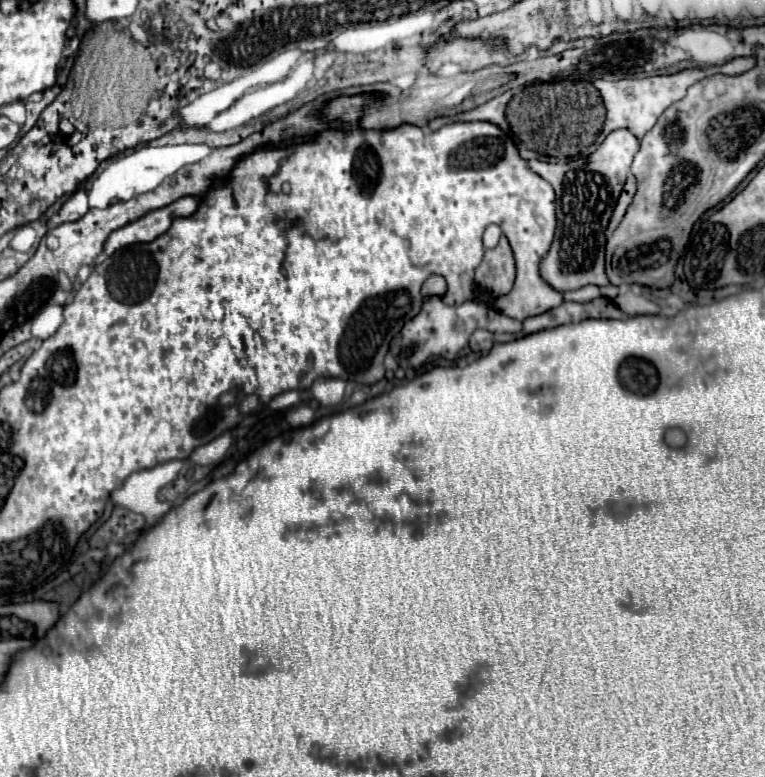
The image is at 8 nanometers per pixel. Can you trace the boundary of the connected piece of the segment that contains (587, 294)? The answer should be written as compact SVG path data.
M584 286L580 290L574 290L574 292L568 292L566 294L566 298L568 300L574 300L574 302L590 302L590 300L594 300L598 296L600 296L598 286Z

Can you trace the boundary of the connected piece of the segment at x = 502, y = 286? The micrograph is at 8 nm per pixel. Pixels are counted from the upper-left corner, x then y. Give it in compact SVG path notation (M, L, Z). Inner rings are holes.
M502 236L498 246L486 250L482 264L476 268L476 286L498 298L508 294L514 284L514 256L508 240Z

